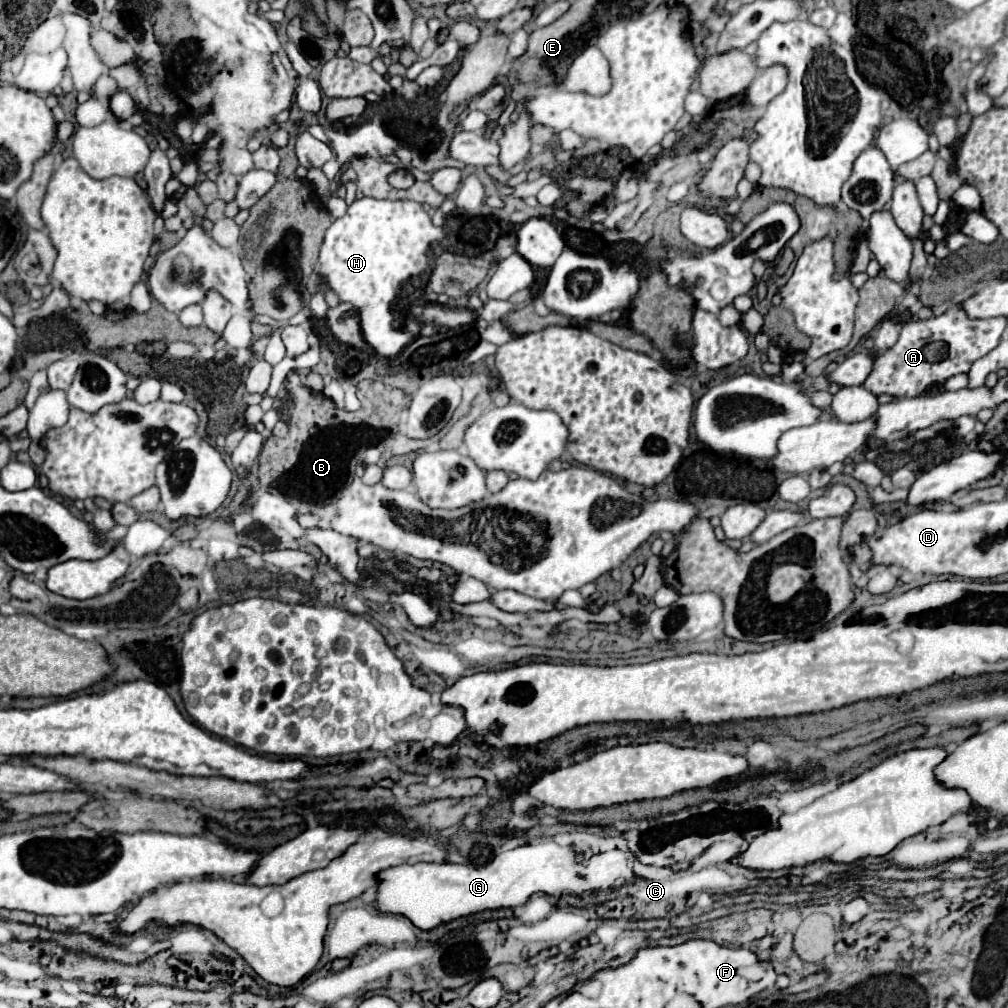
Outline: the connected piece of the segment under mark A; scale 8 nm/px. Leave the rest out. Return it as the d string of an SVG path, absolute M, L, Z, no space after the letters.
M955 303L941 315L907 321L901 327L899 341L883 353L875 349L871 337L865 337L863 347L873 357L873 369L865 379L863 387L875 395L885 393L891 397L917 397L933 385L943 385L953 375L967 373L977 359L981 359L999 345L1005 327L1007 317L969 319L965 309Z

